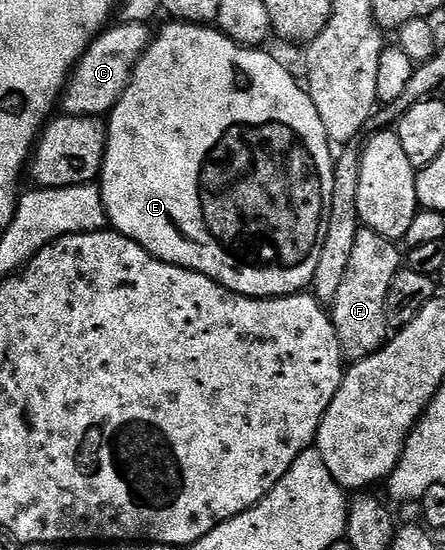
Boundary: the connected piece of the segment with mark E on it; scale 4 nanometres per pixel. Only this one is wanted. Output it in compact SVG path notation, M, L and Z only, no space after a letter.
M175 20L167 24L169 26L155 31L152 43L134 68L126 92L122 92L118 104L114 104L111 114L106 118L108 139L98 185L111 229L134 240L158 260L187 270L197 270L227 290L244 294L247 298L282 298L285 294L307 291L312 285L314 268L318 268L318 256L322 256L324 230L328 227L330 192L334 192L334 150L319 119L314 100L274 55L267 54L267 49L239 46L219 28L208 24Z

